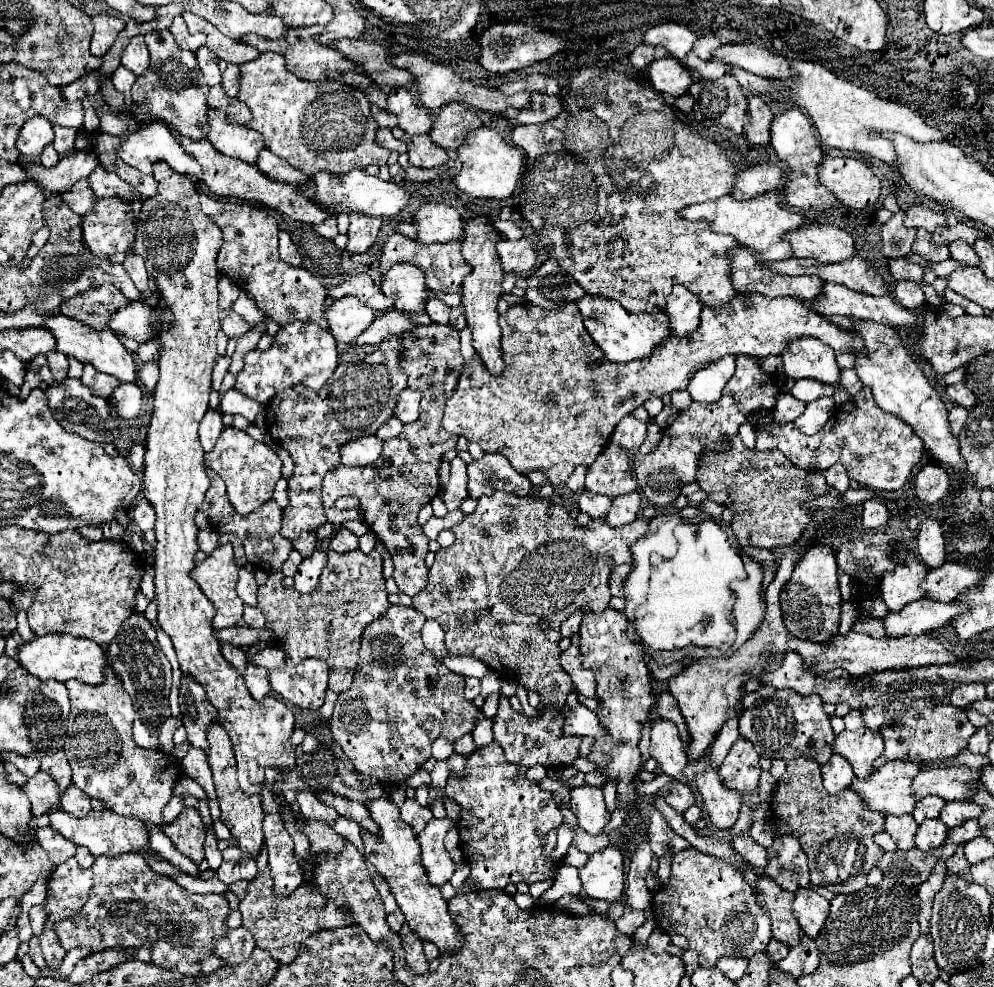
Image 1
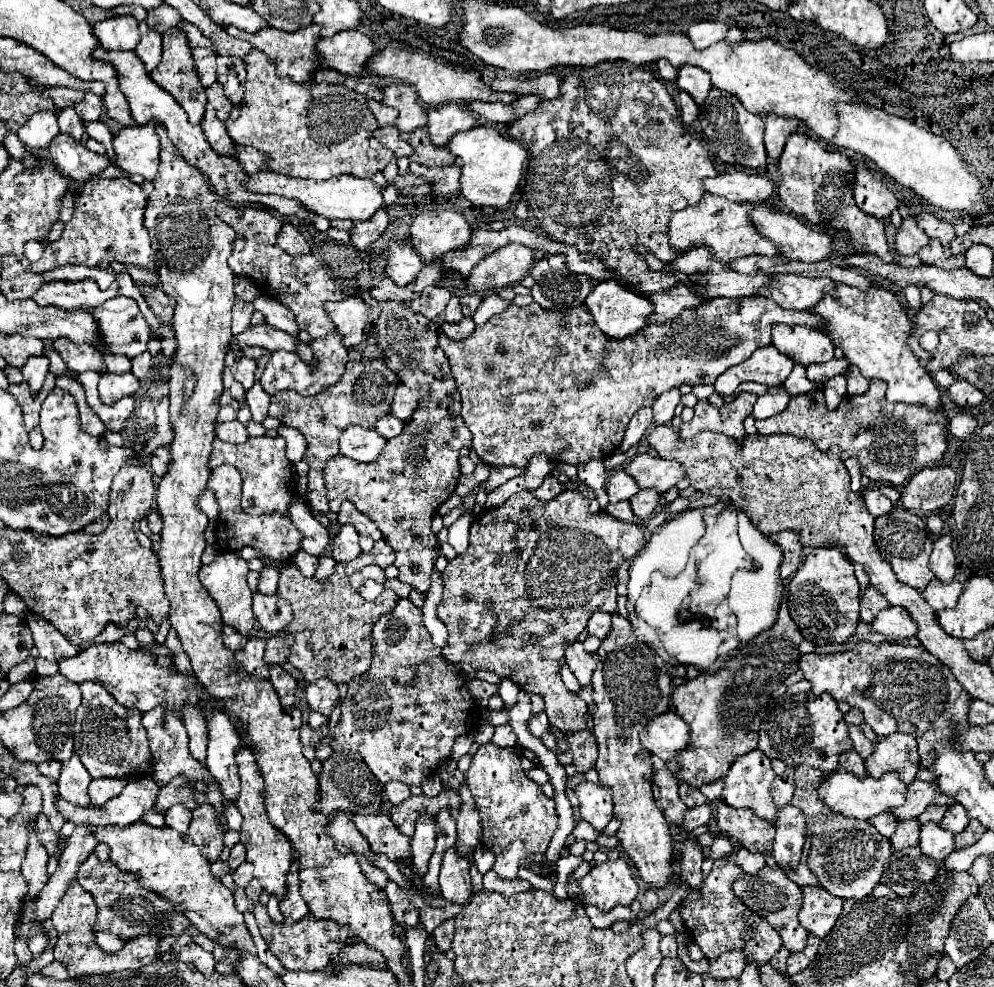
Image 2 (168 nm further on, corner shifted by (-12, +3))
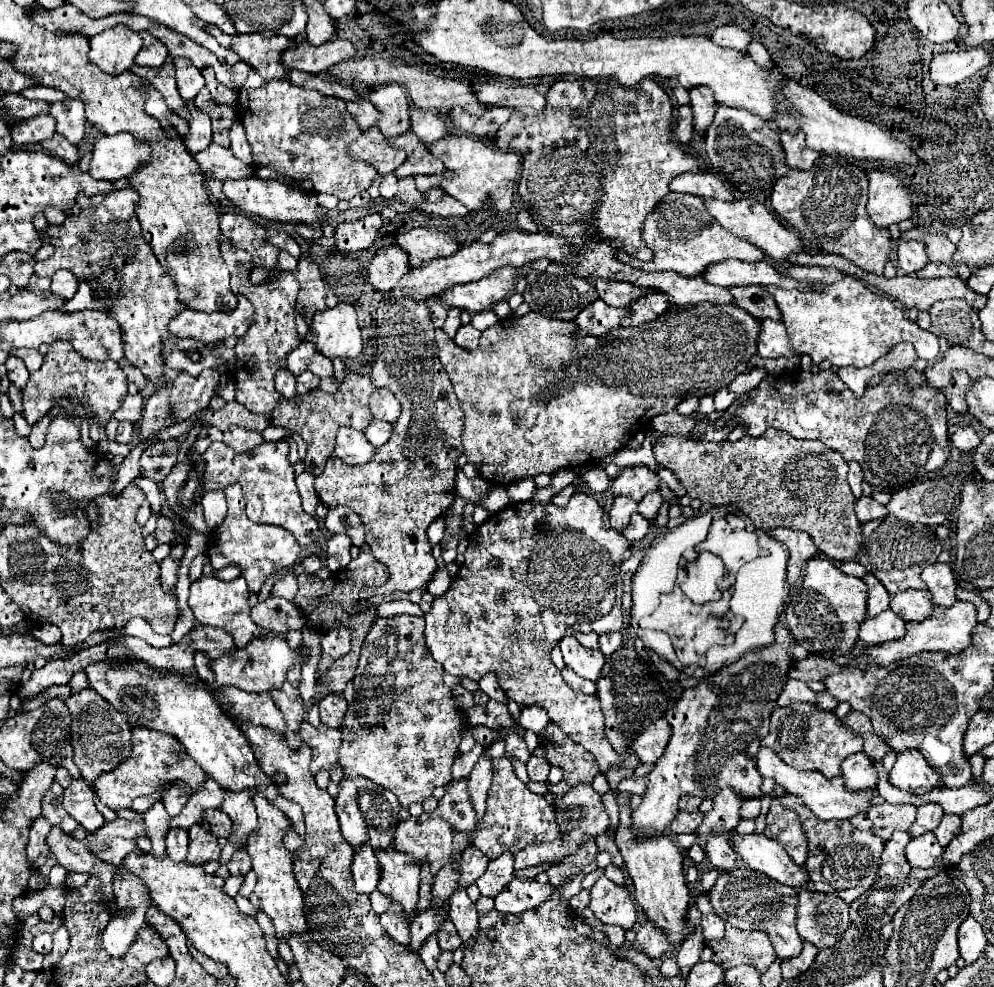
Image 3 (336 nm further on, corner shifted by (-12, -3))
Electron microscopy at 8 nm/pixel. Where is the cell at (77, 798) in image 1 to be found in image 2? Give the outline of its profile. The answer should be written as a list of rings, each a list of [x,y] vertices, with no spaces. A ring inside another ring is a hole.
[[[101,778],[101,780],[93,780],[89,784],[89,798],[91,798],[91,806],[103,806],[107,800],[115,798],[121,794],[121,790],[127,786],[129,780],[121,778],[121,780],[113,780],[113,778]]]

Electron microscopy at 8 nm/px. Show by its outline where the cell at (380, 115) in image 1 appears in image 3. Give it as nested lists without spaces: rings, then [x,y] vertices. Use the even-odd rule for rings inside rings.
[[[361,98],[357,102],[347,102],[347,108],[349,108],[351,116],[357,120],[357,126],[361,130],[375,126],[375,122],[381,118],[381,112],[373,104],[369,104],[369,100],[365,100],[365,98]]]

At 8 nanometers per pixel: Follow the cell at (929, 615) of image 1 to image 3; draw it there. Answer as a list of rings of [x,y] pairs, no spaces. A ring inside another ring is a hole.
[[[885,610],[881,612],[879,616],[873,616],[873,618],[867,618],[863,624],[861,624],[861,630],[859,630],[859,640],[863,644],[869,644],[869,646],[877,646],[877,644],[883,644],[883,642],[891,642],[891,640],[897,640],[905,634],[905,622],[895,616],[891,610]]]

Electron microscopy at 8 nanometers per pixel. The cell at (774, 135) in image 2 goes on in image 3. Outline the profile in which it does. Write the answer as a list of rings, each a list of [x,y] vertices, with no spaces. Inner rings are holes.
[[[781,132],[781,142],[787,154],[787,166],[789,168],[797,168],[797,170],[809,170],[815,160],[821,156],[821,152],[809,150],[803,144],[803,136],[801,134],[789,134],[789,132]]]

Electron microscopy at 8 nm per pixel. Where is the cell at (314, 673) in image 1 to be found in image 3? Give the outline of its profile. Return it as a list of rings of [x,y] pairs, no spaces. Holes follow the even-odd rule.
[[[329,694],[319,702],[319,708],[321,708],[321,722],[331,728],[339,728],[347,712],[347,700],[343,698],[343,694]]]

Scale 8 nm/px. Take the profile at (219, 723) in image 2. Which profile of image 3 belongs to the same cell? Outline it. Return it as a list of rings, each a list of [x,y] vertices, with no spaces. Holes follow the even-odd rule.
[[[225,792],[225,802],[221,806],[225,814],[233,820],[233,832],[227,838],[233,846],[245,848],[247,836],[257,832],[257,812],[251,800],[251,792]]]

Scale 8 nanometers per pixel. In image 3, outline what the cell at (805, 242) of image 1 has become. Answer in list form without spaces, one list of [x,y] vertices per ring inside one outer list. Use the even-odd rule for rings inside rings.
[[[703,200],[705,202],[705,208],[707,212],[729,232],[737,234],[739,238],[755,244],[757,248],[761,248],[765,254],[769,254],[775,262],[785,262],[787,256],[791,252],[801,252],[803,246],[801,246],[801,240],[795,236],[795,232],[787,230],[761,202],[757,200],[731,200],[731,202],[725,202],[725,200]]]

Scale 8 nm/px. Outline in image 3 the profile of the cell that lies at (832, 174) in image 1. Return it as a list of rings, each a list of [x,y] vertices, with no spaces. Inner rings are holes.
[[[879,170],[871,172],[867,214],[875,222],[875,226],[881,226],[881,228],[887,228],[891,224],[899,224],[901,220],[911,218],[913,214],[911,188],[895,174],[885,174]]]

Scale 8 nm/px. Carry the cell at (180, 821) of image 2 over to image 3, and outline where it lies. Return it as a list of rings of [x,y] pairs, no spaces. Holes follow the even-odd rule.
[[[171,830],[167,832],[167,856],[177,864],[183,862],[187,856],[187,832],[185,830]]]

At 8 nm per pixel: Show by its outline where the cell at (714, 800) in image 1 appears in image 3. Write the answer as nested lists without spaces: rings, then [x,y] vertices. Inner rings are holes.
[[[731,832],[731,838],[733,838],[735,852],[753,870],[771,876],[779,884],[809,890],[809,876],[805,868],[793,864],[793,860],[789,860],[781,844],[777,844],[777,840],[769,840],[763,834],[739,836],[735,832]]]

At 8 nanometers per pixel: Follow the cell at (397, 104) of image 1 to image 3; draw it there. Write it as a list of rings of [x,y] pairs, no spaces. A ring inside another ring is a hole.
[[[385,84],[369,92],[367,96],[375,108],[383,114],[381,120],[377,120],[377,128],[383,136],[399,136],[407,130],[411,130],[409,124],[409,100],[401,86],[397,84]]]

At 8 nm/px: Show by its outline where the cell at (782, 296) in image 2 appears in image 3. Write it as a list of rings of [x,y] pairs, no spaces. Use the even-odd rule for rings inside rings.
[[[733,286],[729,292],[733,294],[733,304],[749,312],[753,318],[781,320],[781,312],[777,310],[775,300],[763,286]]]

